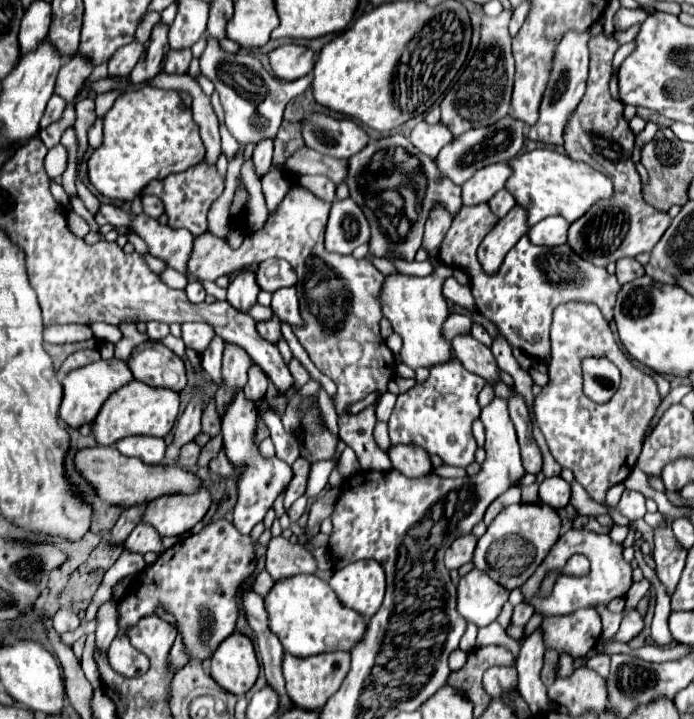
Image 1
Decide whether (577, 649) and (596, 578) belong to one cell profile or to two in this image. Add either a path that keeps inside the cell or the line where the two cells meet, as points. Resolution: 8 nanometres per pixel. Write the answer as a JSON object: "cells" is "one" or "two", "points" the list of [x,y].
{"cells":"two","points":[[545,617],[555,615],[568,615],[582,608],[593,607]]}

